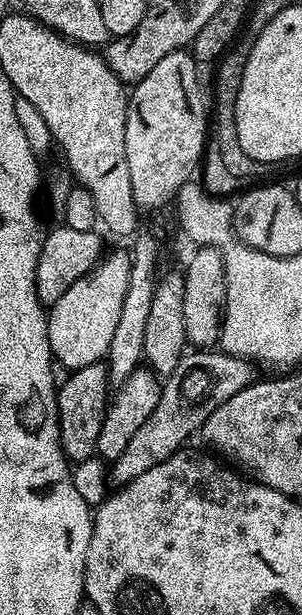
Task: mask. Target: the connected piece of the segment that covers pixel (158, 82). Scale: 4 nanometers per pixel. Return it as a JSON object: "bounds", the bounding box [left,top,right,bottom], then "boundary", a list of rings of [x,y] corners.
{"bounds":[124,50,208,211],"boundary":[[[177,50],[144,80],[133,83],[126,103],[126,127],[124,128],[124,156],[128,156],[128,176],[132,180],[132,196],[136,200],[139,211],[161,211],[166,205],[175,201],[178,190],[186,182],[195,177],[206,150],[208,137],[208,98],[202,95],[202,82],[198,79],[199,63],[193,53]]]}

